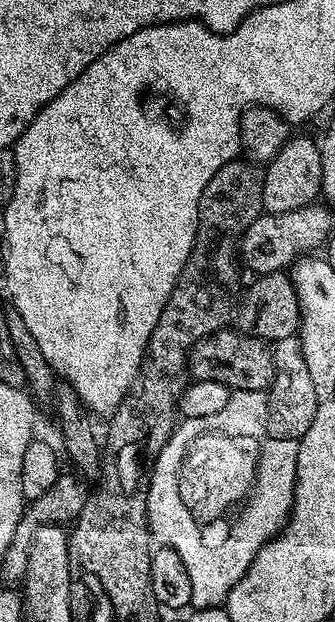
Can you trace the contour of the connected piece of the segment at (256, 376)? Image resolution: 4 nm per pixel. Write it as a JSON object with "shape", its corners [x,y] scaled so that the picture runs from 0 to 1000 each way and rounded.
{"shape":[[[669,526],[612,539],[570,559],[558,572],[558,596],[588,613],[636,609],[642,616],[672,616],[693,629],[770,632],[806,625],[815,616],[821,585],[809,563],[812,556],[776,542],[716,535],[701,526]]]}

